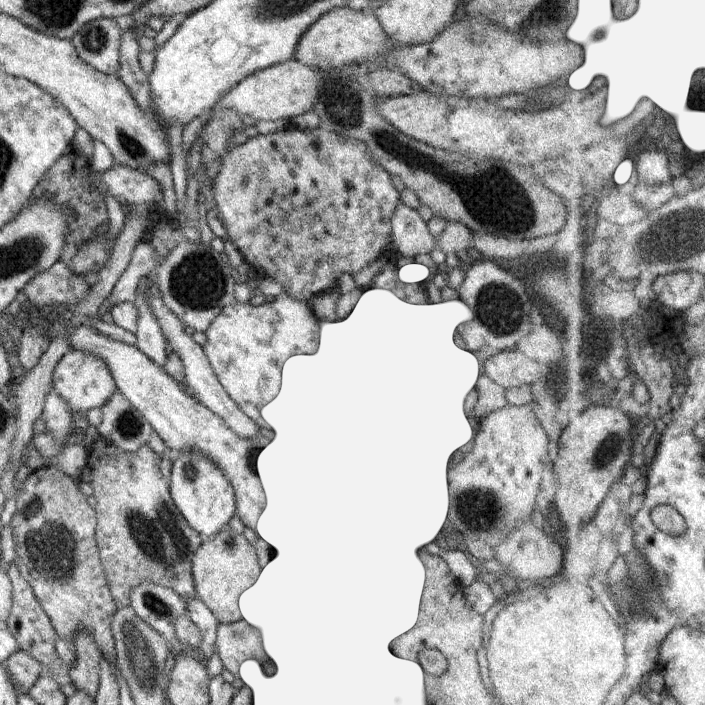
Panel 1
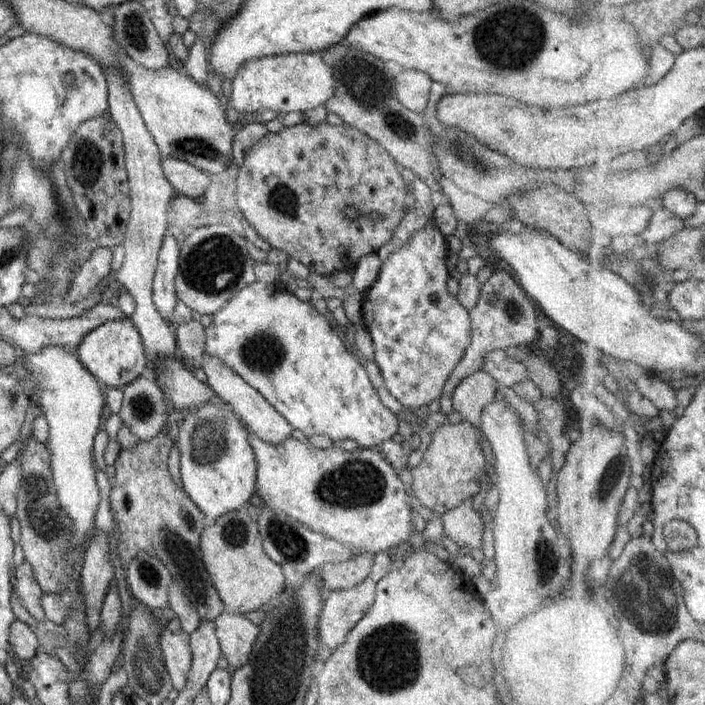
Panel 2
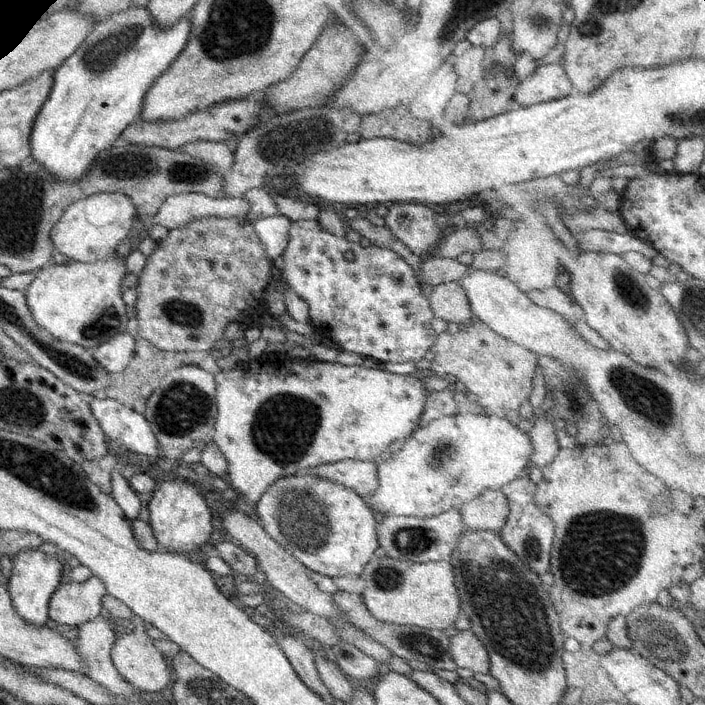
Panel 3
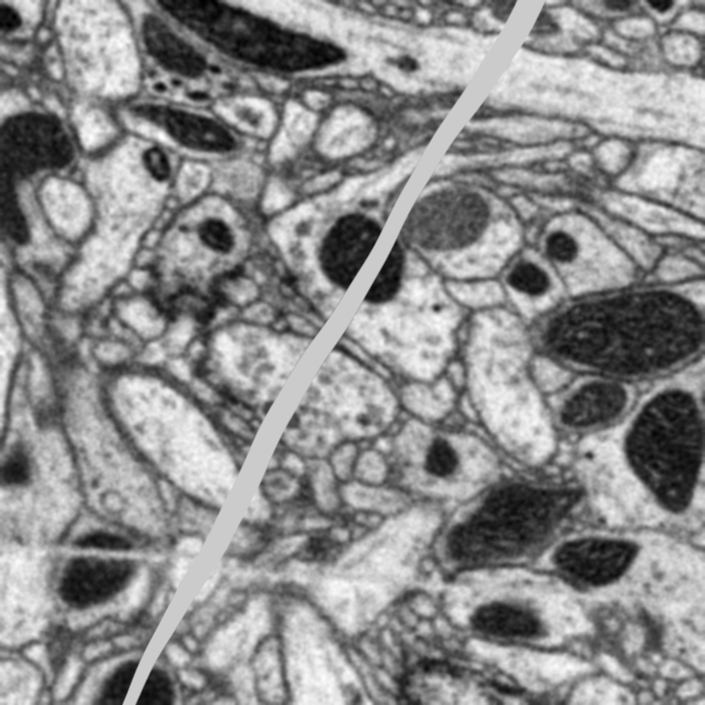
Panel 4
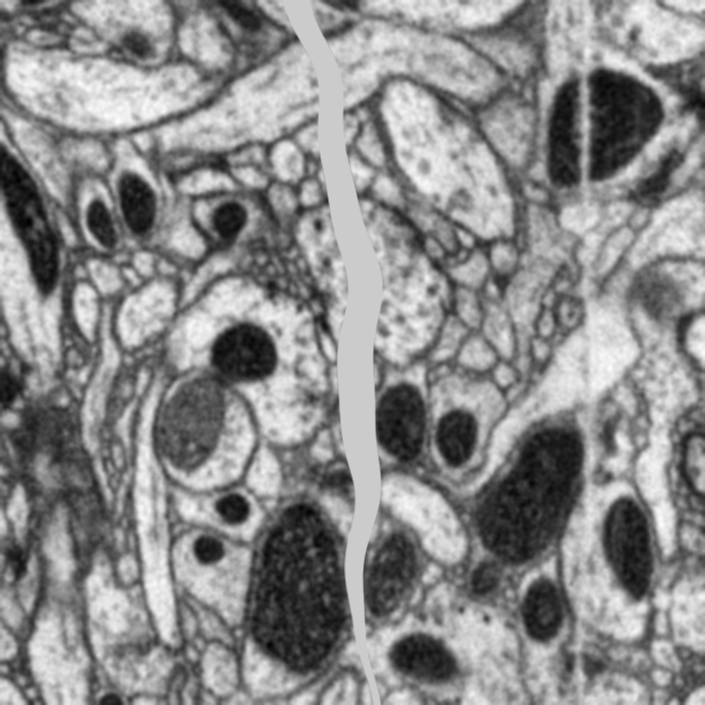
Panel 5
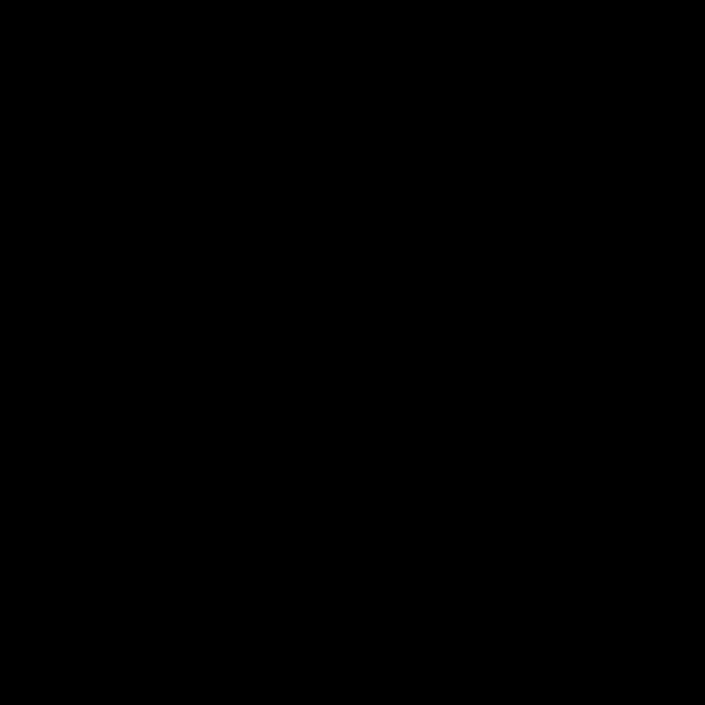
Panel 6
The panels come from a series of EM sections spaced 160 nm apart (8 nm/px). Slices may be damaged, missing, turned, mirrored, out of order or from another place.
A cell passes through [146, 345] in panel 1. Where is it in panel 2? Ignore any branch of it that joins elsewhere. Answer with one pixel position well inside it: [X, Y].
[164, 298]

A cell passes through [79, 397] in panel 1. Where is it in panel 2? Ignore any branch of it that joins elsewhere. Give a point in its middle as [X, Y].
[115, 353]

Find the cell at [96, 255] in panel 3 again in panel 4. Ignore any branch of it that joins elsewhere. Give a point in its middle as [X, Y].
[70, 210]

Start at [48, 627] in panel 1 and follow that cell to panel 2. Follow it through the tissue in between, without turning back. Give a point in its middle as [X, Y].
[29, 592]

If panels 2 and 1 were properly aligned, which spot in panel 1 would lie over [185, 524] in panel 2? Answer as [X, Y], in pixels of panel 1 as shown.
[178, 538]

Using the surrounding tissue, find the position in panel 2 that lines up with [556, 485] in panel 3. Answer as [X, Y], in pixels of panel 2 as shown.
[417, 586]

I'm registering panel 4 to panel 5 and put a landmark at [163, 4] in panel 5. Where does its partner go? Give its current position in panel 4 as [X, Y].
[4, 152]

